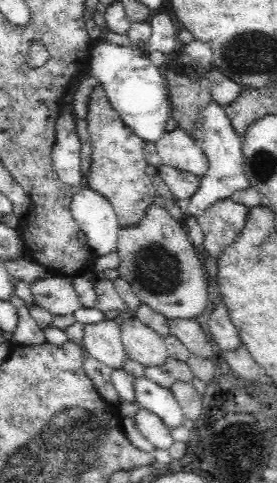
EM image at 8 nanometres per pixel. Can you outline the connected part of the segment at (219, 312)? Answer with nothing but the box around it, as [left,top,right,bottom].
[208,301,241,352]

